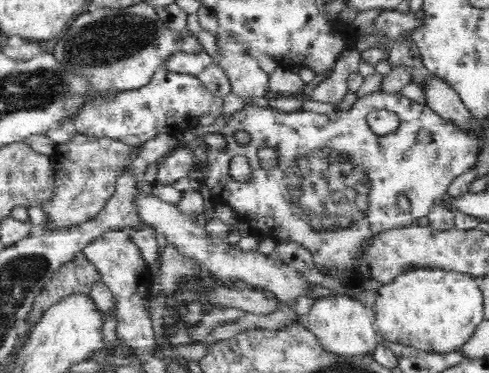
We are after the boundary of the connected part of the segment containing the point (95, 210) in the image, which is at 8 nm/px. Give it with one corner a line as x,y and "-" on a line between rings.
72,130
73,137
67,143
56,144
52,156
59,169
52,175
52,194
45,201
40,202
40,207
47,217
44,229
51,232
57,229
69,229
70,227
91,221
107,205
111,196
115,193
117,180
125,173
127,165
139,155
139,144
127,144
125,140
107,136
95,136
81,130

